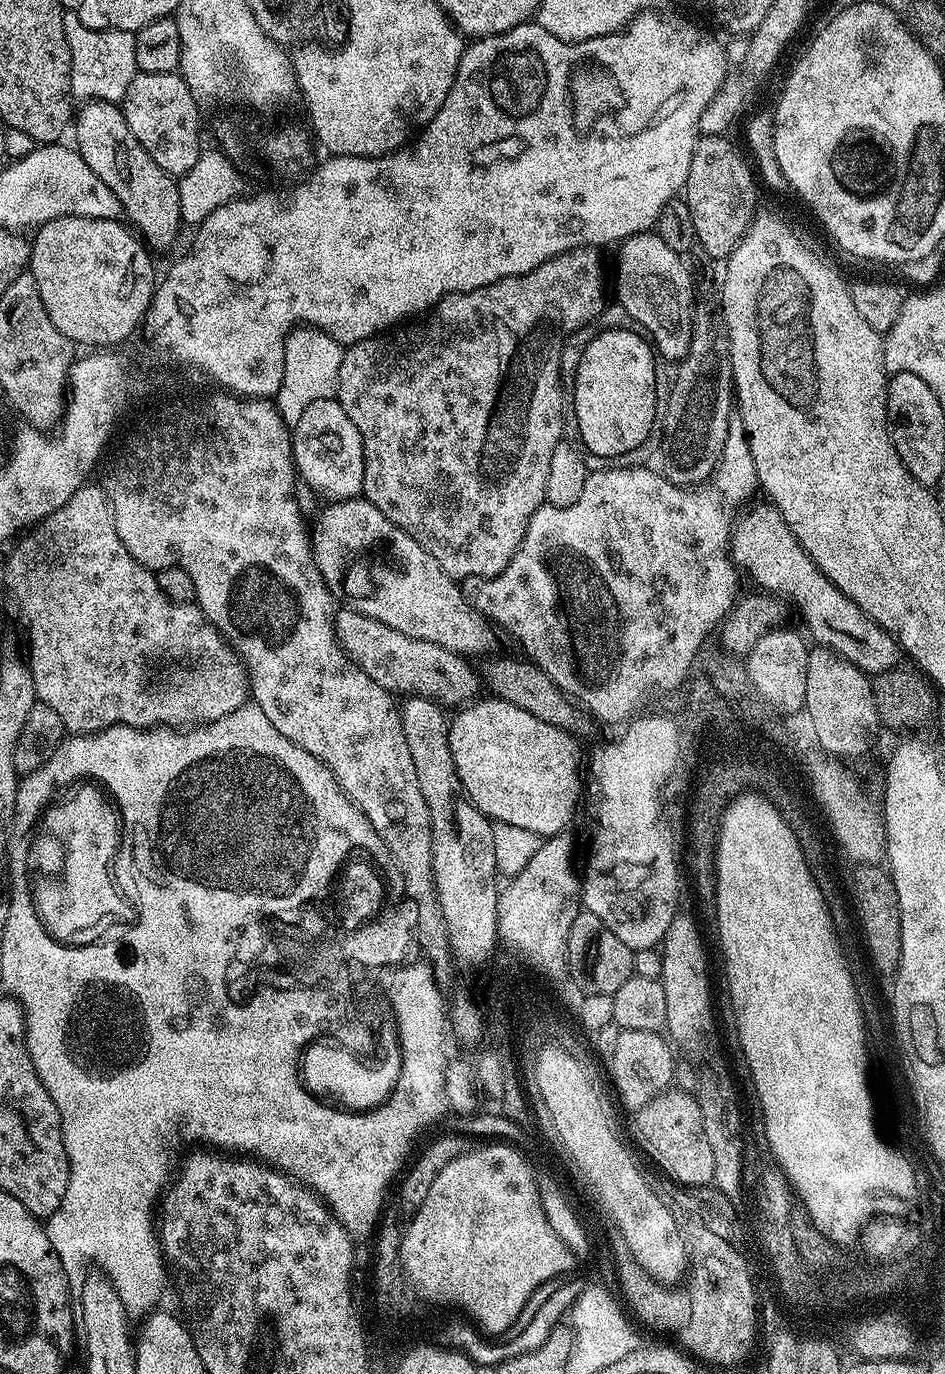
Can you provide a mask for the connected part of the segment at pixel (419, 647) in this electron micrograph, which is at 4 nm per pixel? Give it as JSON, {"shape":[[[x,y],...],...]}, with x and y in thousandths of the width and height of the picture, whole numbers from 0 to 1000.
{"shape":[[[371,441],[361,442],[357,445],[356,466],[382,488],[392,491],[400,499],[416,505],[432,504],[428,505],[433,507],[447,507],[451,509],[460,509],[474,517],[494,513],[509,506],[509,493],[505,487],[503,489],[495,484],[498,483],[492,478],[459,467],[447,467],[442,464],[421,461],[421,459],[413,459],[408,453],[400,453]]]}

